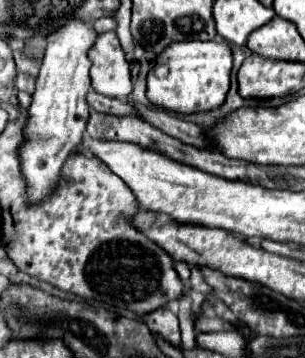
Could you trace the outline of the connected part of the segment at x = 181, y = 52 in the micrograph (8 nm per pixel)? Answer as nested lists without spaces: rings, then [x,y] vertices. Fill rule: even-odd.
[[[181,41],[177,45],[169,45],[169,49],[159,55],[155,67],[149,71],[147,97],[153,105],[175,113],[197,113],[215,109],[225,101],[225,95],[229,91],[231,67],[231,47],[223,41]],[[161,65],[167,67],[165,77],[155,75],[155,69]]]

